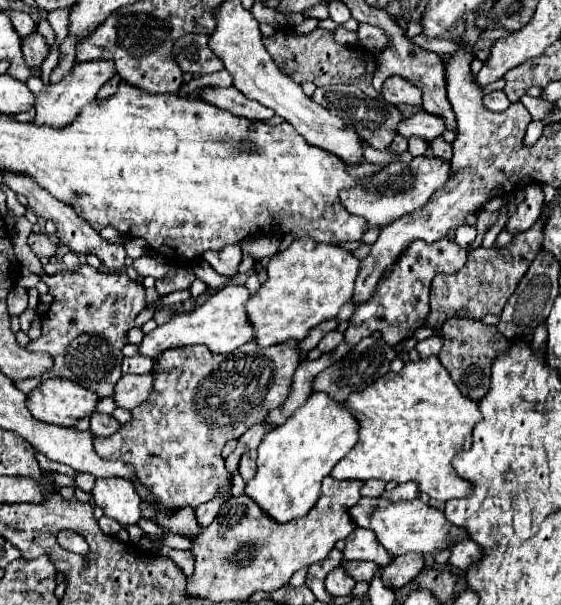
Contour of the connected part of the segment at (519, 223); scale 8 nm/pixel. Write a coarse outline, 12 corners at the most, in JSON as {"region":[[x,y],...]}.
{"region":[[526,185],[524,201],[506,223],[510,235],[530,229],[542,215],[542,187]]}

